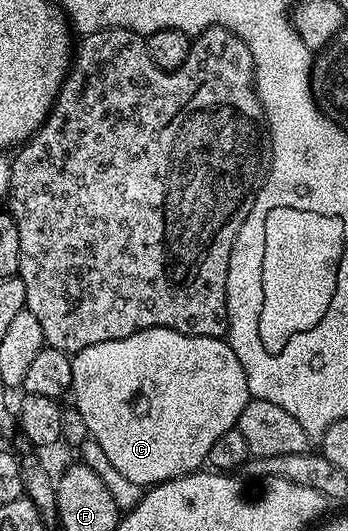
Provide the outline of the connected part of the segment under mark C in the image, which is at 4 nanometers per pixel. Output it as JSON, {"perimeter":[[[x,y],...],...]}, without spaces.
{"perimeter":[[[144,328],[141,332],[135,332],[126,338],[86,346],[86,350],[75,353],[71,357],[71,362],[72,387],[70,392],[73,397],[76,395],[74,407],[80,411],[82,419],[86,422],[89,437],[96,440],[98,446],[102,446],[106,458],[110,458],[111,464],[125,478],[130,478],[130,482],[138,482],[142,486],[161,484],[167,480],[173,480],[179,476],[186,476],[190,472],[203,469],[210,454],[210,446],[214,446],[214,441],[220,435],[226,434],[226,430],[236,427],[238,418],[242,414],[242,410],[246,410],[250,399],[246,374],[242,362],[238,362],[238,354],[234,354],[234,350],[228,345],[227,339],[218,336],[191,336],[169,328]]]}

